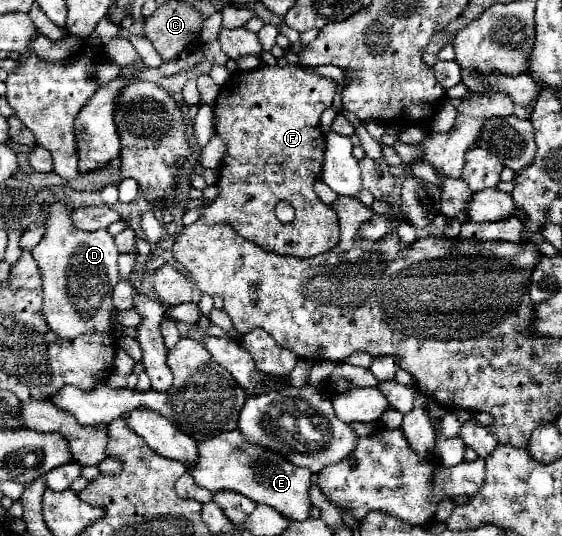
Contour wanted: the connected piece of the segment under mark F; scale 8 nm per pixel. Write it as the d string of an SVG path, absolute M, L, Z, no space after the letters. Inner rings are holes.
M286 64L286 66L260 66L256 70L248 70L248 72L242 72L242 70L236 70L228 82L220 88L220 94L216 98L216 106L214 106L214 122L216 122L216 132L222 136L222 140L226 142L228 146L228 152L226 152L226 158L224 158L224 166L220 170L220 180L218 180L218 196L214 200L214 204L210 204L206 210L204 210L204 220L206 222L230 222L234 226L236 232L240 232L246 240L262 246L264 250L270 250L274 254L282 254L282 256L296 256L296 258L312 258L312 256L318 256L318 254L324 254L328 250L332 250L336 244L338 244L338 218L336 214L332 212L330 206L326 206L312 190L312 184L314 180L321 178L322 173L322 160L324 160L324 134L320 130L320 114L330 108L334 96L336 96L336 90L338 90L340 82L336 82L334 78L326 78L326 76L320 76L316 72L310 72L310 70L302 70L302 66L292 66L292 64ZM280 200L286 200L292 204L292 208L296 210L296 216L292 222L284 224L276 218L274 214L274 208Z

